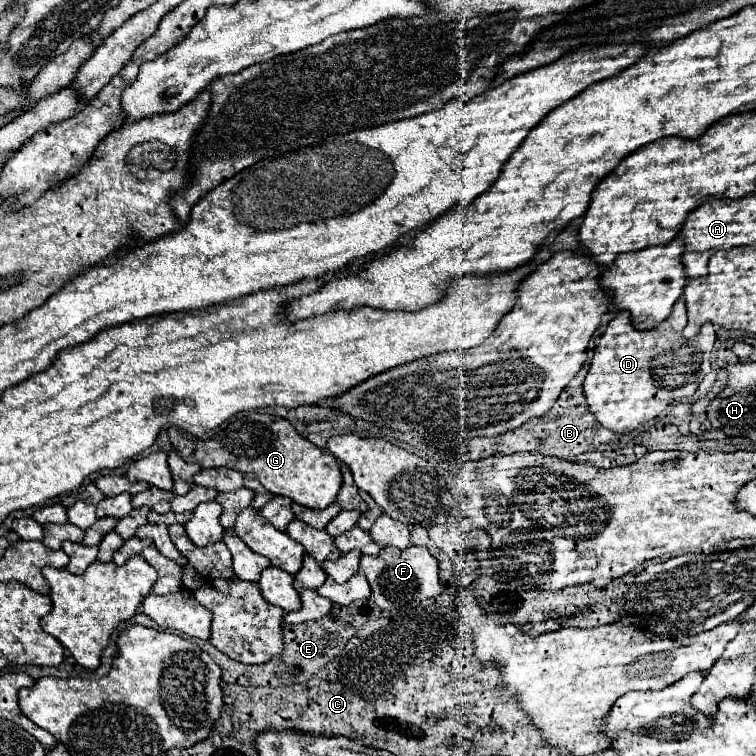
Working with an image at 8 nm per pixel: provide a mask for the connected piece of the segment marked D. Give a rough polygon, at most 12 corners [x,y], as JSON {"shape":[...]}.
{"shape":[[607,324],[583,382],[603,428],[631,432],[681,392],[653,354],[681,332]]}

